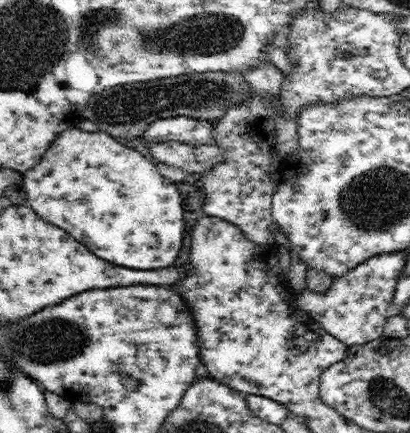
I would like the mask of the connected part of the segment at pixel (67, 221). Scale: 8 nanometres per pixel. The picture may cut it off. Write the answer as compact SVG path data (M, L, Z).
M77 125L72 128L64 129L51 145L45 150L43 157L37 162L33 169L28 170L23 174L22 181L26 191L26 203L31 206L41 219L67 230L77 241L81 241L83 245L87 245L97 257L115 263L115 265L123 265L129 269L159 269L159 267L169 267L181 249L181 241L183 239L184 222L182 197L179 195L179 190L175 183L166 179L159 173L155 164L151 162L149 155L145 153L136 144L123 142L115 139L107 132L97 130L95 132L83 131Z

